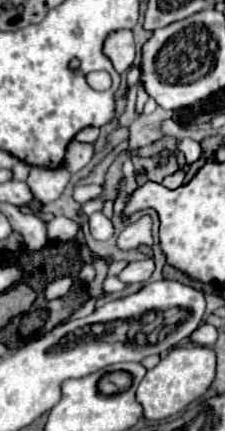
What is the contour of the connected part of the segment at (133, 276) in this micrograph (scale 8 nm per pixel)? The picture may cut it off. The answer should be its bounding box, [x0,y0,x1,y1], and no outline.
[119,259,155,283]

